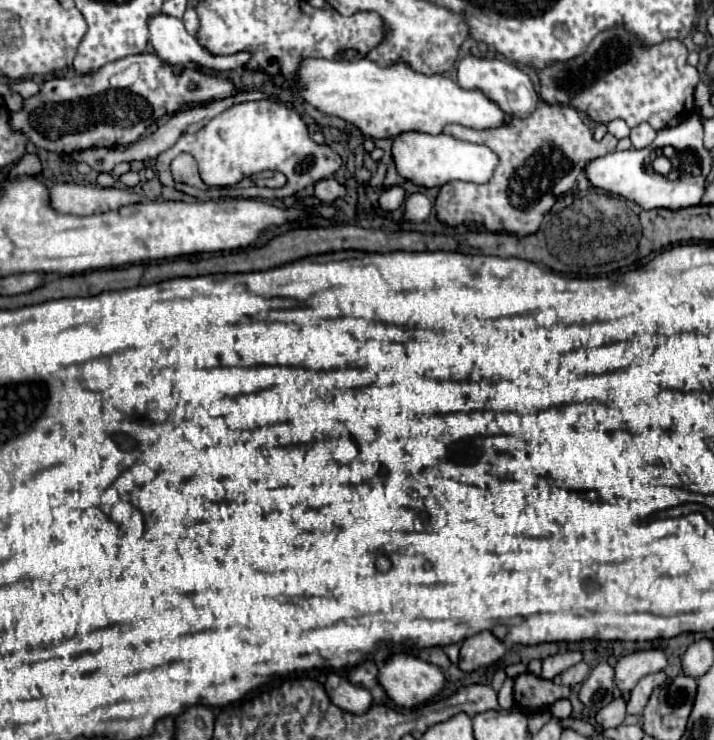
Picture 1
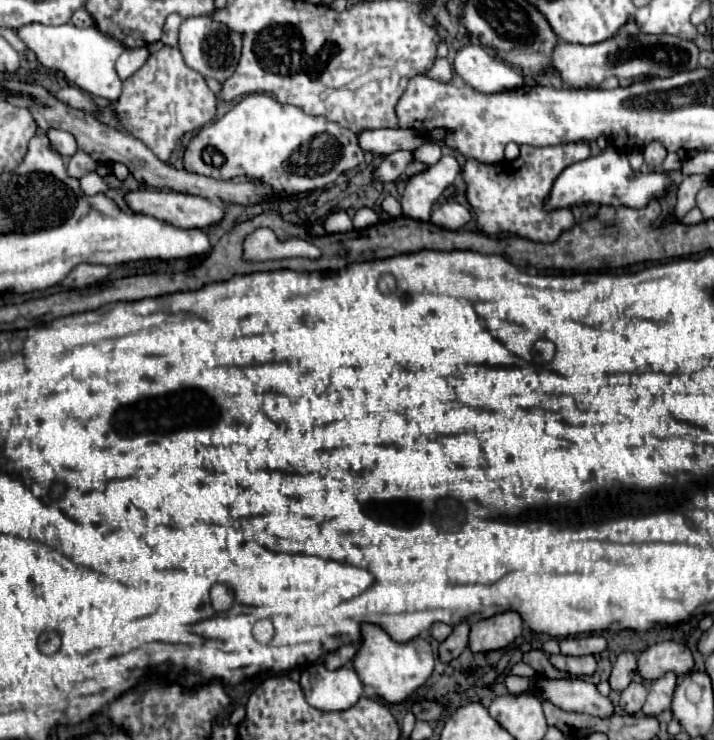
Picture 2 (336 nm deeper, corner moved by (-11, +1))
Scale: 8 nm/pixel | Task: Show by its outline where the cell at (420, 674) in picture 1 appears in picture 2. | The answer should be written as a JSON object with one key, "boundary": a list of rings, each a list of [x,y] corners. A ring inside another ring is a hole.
{"boundary":[[[364,624],[364,642],[352,664],[362,684],[372,686],[376,694],[386,702],[396,704],[396,702],[404,702],[410,694],[414,694],[420,686],[426,684],[426,680],[434,670],[434,656],[430,644],[420,636],[414,638],[412,642],[398,644],[380,626]]]}

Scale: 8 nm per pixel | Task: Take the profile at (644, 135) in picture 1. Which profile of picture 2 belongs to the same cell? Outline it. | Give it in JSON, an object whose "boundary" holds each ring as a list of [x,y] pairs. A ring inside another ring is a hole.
{"boundary":[[[658,140],[650,142],[648,146],[644,146],[642,152],[644,152],[644,158],[646,158],[646,162],[648,162],[650,168],[658,168],[662,164],[662,160],[666,158],[666,148]]]}

